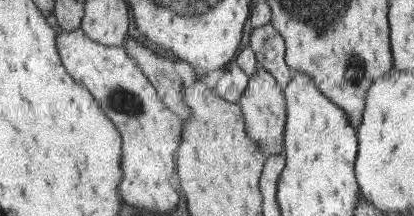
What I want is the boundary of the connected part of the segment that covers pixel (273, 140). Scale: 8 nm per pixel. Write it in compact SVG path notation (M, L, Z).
M261 66L256 75L249 77L249 84L239 104L243 109L247 135L257 142L257 145L267 156L285 152L285 126L287 123L287 103L285 90L268 69Z

